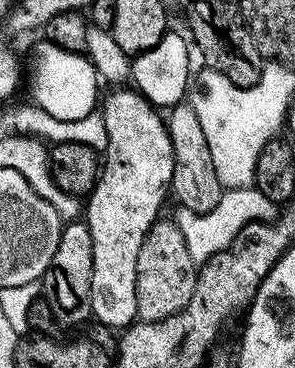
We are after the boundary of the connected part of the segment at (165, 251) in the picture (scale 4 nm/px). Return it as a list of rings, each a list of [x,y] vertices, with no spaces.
[[[158,219],[150,227],[146,239],[142,243],[142,251],[138,251],[138,271],[136,272],[136,298],[138,307],[136,315],[142,321],[161,321],[186,307],[196,290],[197,262],[190,259],[190,253],[186,251],[186,241],[182,231],[176,225],[175,220]]]

